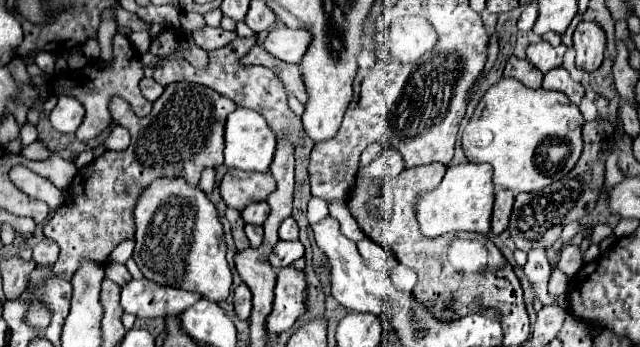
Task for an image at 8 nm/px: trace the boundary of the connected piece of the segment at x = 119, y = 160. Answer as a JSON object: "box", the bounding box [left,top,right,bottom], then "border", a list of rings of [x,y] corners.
{"box":[45,82,235,282],"border":[[[191,82],[165,86],[165,92],[155,100],[151,114],[145,118],[137,118],[123,98],[111,98],[111,118],[129,130],[131,144],[123,152],[105,150],[89,166],[81,168],[69,184],[69,202],[61,204],[47,220],[45,236],[59,244],[59,258],[55,262],[57,276],[71,282],[71,276],[75,276],[75,270],[85,258],[105,264],[119,242],[133,238],[135,226],[131,210],[139,192],[151,180],[159,176],[181,176],[191,186],[197,186],[205,166],[223,164],[225,120],[235,108],[233,100]]]}

